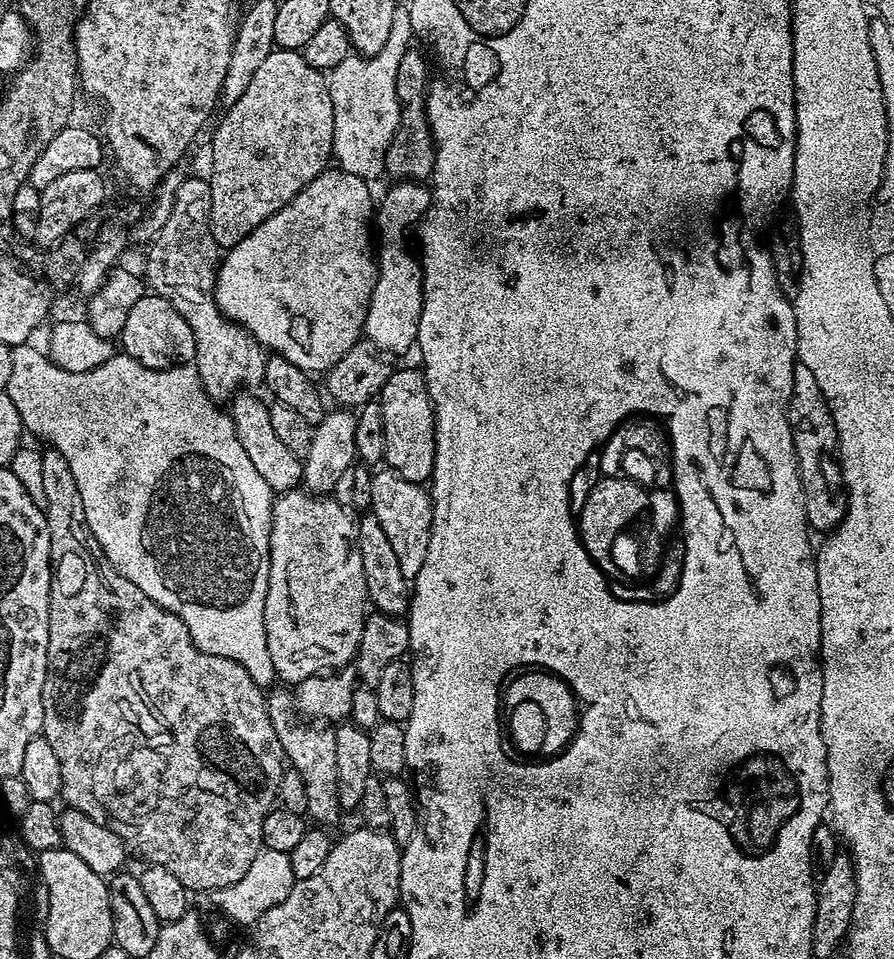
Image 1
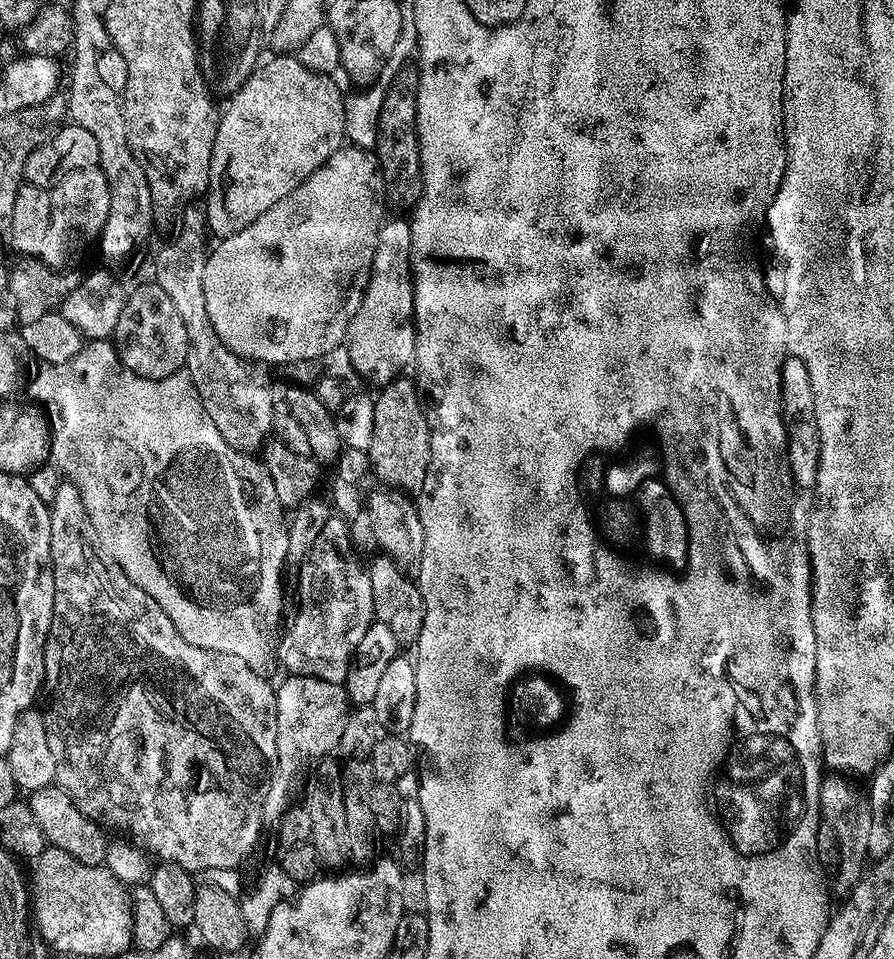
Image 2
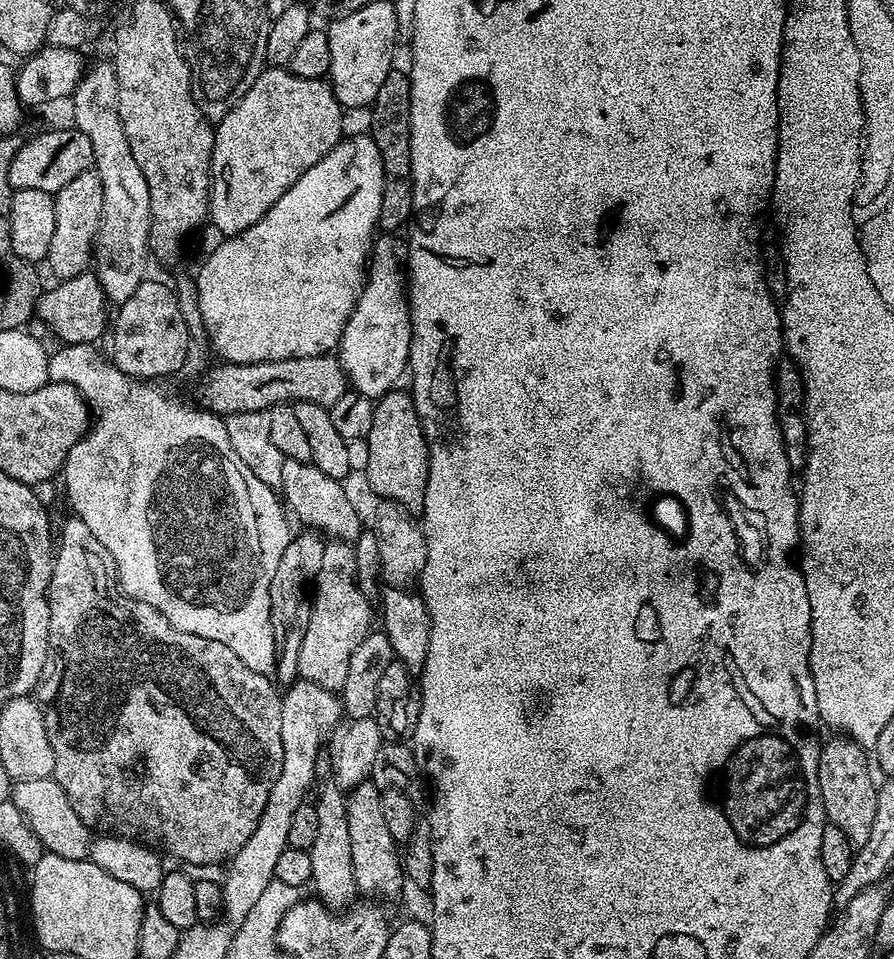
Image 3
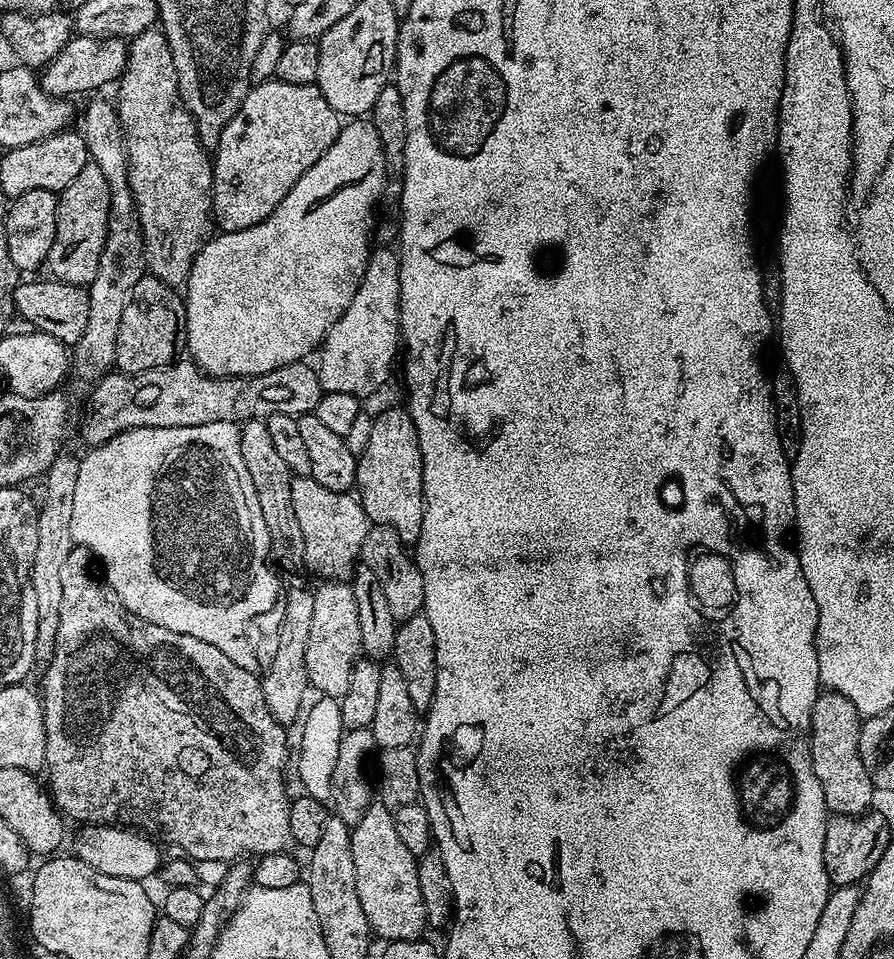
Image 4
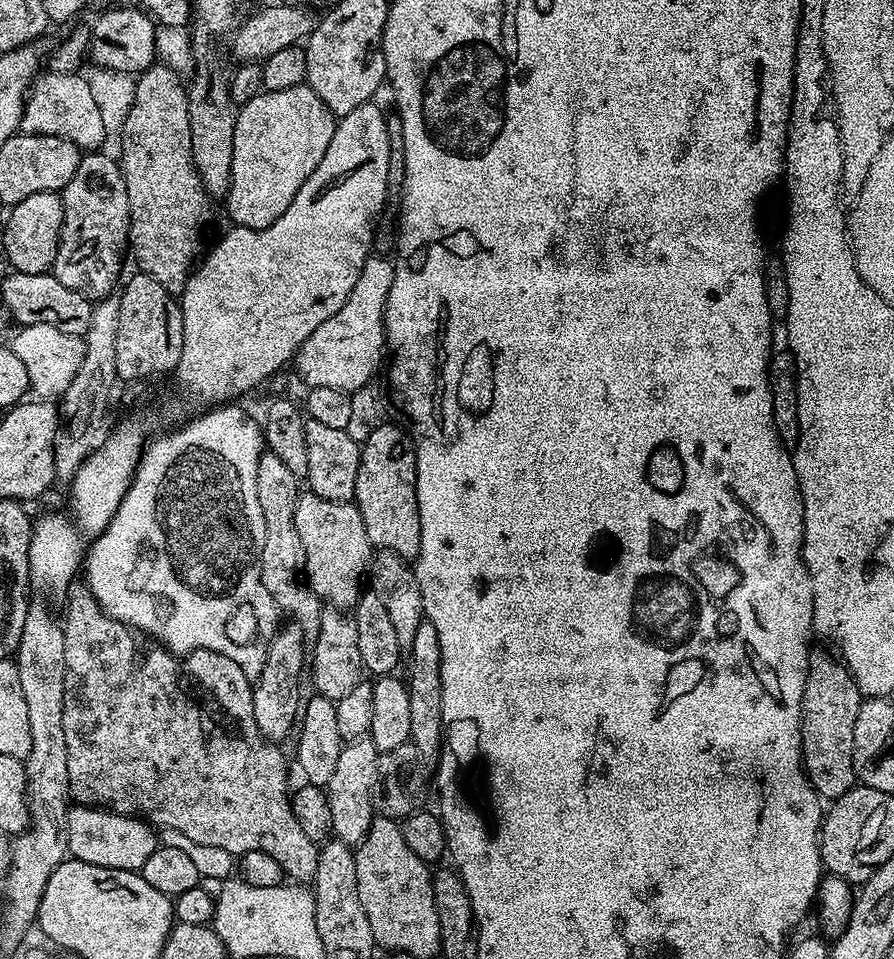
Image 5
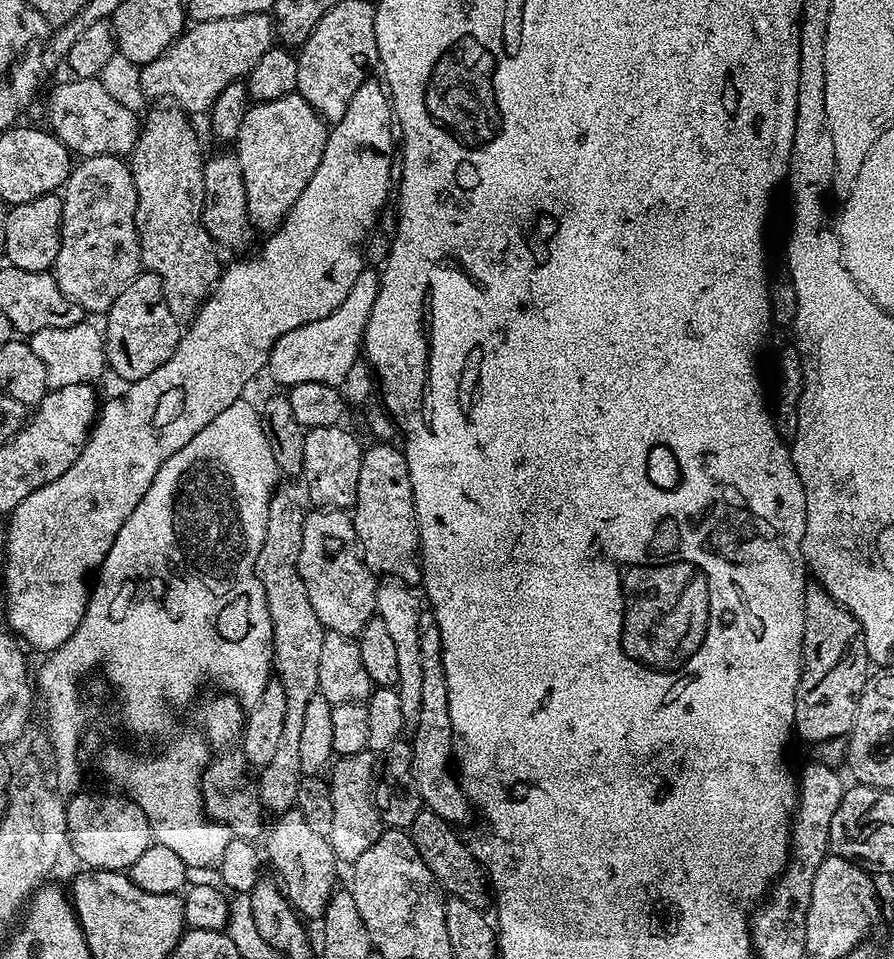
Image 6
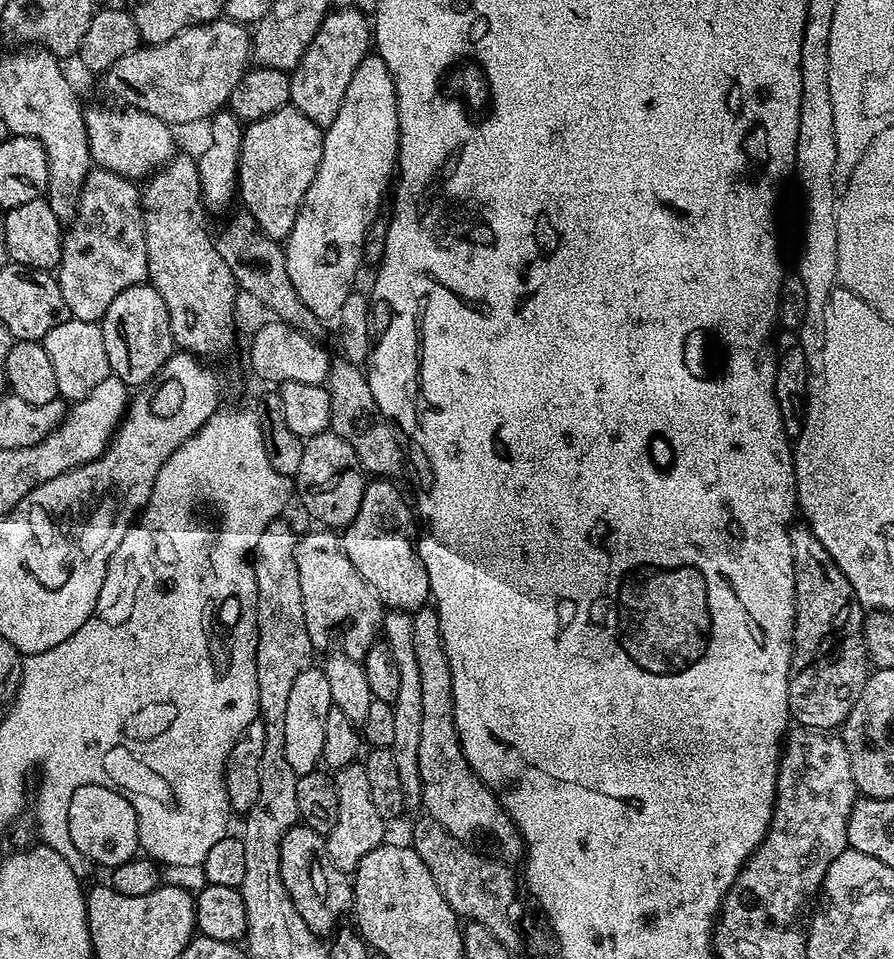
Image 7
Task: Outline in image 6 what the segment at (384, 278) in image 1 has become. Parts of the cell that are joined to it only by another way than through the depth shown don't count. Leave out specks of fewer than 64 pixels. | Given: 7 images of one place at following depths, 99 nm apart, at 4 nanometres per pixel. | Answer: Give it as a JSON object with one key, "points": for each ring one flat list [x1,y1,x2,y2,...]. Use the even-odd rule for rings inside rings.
{"points":[[360,272,358,278,354,278,350,294,346,294,346,302,342,302,342,306,338,306,334,314,326,314,326,318,318,318,318,322,298,326,298,330,290,330,282,338,278,338,278,342,274,342,268,359,267,375,272,375,283,386,302,382,339,386,356,360,361,359,364,331,368,325,370,310,374,310,374,298,378,298,379,293,380,272]]}

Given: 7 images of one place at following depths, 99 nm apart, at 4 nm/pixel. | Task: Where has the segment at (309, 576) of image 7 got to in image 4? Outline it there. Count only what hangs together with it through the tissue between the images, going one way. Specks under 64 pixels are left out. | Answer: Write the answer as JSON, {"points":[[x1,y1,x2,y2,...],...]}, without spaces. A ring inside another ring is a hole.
{"points":[[298,476,292,481,290,498,294,502,294,515,302,529,304,564,312,572,324,576,325,581,340,582,351,577,360,560,362,544,370,527,368,516,359,499,351,491,326,490,322,482,311,476]]}

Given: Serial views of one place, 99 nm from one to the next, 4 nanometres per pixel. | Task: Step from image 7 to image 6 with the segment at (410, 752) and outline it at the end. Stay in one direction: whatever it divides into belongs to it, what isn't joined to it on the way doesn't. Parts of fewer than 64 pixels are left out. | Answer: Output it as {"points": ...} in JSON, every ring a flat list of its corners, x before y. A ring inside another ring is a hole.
{"points":[[384,578,376,585,376,616,387,627,391,640,395,643,398,658,398,680,395,685,398,703,402,708,405,725,415,726,418,714,422,714,422,650,418,647,418,622,422,605,416,601,411,587,403,580]]}

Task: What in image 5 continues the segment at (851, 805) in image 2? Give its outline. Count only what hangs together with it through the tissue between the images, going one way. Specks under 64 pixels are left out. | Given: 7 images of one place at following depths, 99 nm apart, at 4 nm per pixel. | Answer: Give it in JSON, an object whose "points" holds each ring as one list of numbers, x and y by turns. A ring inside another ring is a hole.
{"points":[[813,655,809,659,800,707,800,746,804,770,816,795,828,802,857,787,852,755,854,722,858,722,858,710,862,703,860,687,854,682,850,670,835,655,832,656]]}

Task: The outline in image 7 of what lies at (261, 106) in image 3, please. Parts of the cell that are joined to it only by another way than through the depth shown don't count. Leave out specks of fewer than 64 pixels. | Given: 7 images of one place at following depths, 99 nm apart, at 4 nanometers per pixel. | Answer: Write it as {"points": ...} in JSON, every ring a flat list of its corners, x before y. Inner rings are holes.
{"points":[[291,106,278,110,258,122,244,128,244,140,240,144,240,175,238,177,238,200,241,200,243,211,249,212,258,222,258,226,272,240,287,240,290,230,296,221,296,215,306,198,306,190,310,190,310,182,314,182,318,166,322,162,322,146,324,132,306,114]]}

